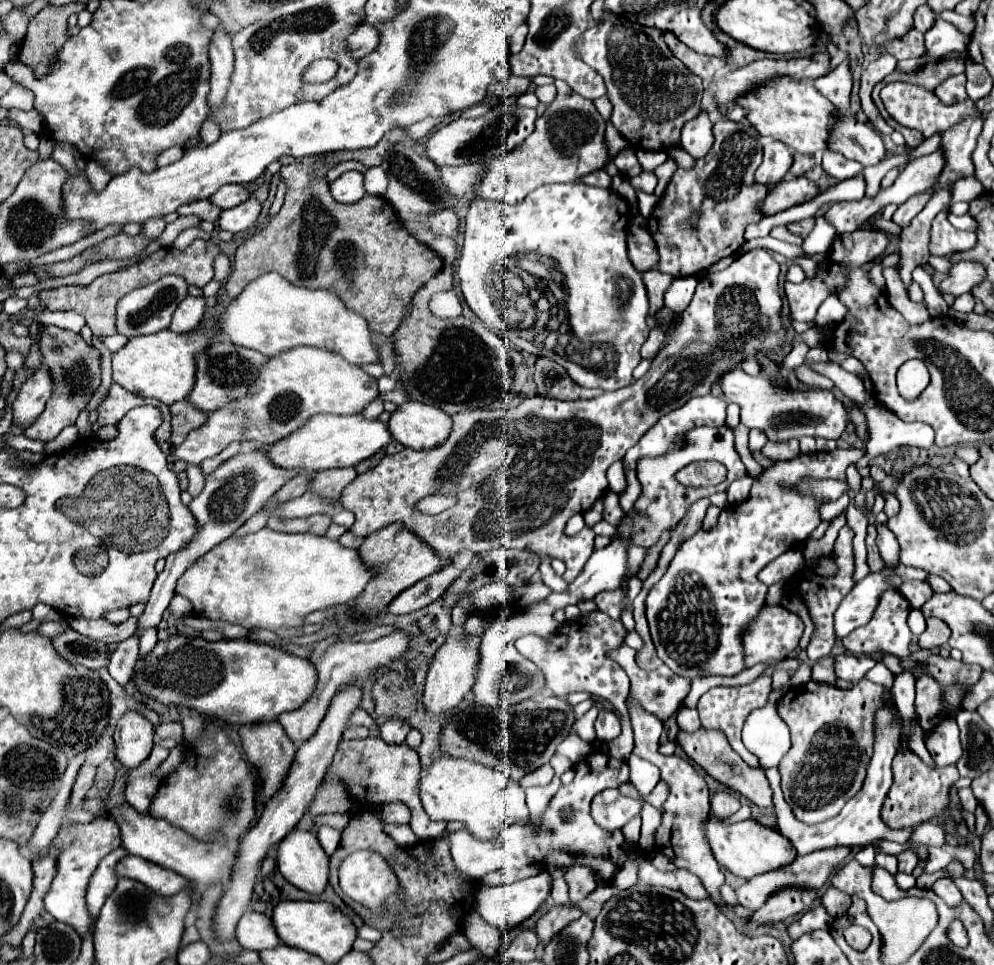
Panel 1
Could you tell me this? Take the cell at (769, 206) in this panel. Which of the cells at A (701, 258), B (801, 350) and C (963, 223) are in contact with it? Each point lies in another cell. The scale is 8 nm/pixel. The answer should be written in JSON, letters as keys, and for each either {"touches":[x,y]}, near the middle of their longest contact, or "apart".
{"A":{"touches":[761,203]},"B":"apart","C":"apart"}

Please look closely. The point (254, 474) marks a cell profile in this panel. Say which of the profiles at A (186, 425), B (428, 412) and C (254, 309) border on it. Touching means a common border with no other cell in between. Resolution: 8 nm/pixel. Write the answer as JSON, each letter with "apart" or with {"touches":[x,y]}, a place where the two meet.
{"A":"apart","B":"apart","C":"apart"}

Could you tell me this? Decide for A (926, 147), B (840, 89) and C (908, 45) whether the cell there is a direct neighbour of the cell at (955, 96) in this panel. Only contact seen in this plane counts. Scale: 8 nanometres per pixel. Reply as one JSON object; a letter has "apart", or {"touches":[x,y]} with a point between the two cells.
{"A":"apart","B":"apart","C":"apart"}

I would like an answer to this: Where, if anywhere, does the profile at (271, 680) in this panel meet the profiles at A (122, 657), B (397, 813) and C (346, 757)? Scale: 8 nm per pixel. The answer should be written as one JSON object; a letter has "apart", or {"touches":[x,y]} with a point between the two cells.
{"A":{"touches":[133,667]},"B":"apart","C":"apart"}

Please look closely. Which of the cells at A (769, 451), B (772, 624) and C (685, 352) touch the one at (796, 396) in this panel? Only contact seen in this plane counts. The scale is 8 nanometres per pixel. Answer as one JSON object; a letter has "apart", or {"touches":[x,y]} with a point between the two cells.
{"A":{"touches":[784,441]},"B":"apart","C":{"touches":[726,372]}}

